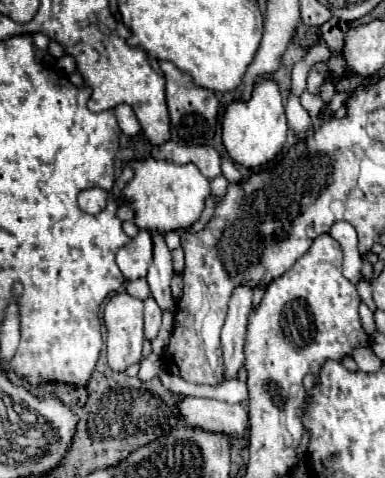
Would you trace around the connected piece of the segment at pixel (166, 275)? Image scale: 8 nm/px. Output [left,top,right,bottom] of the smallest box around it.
[147,233,175,309]

